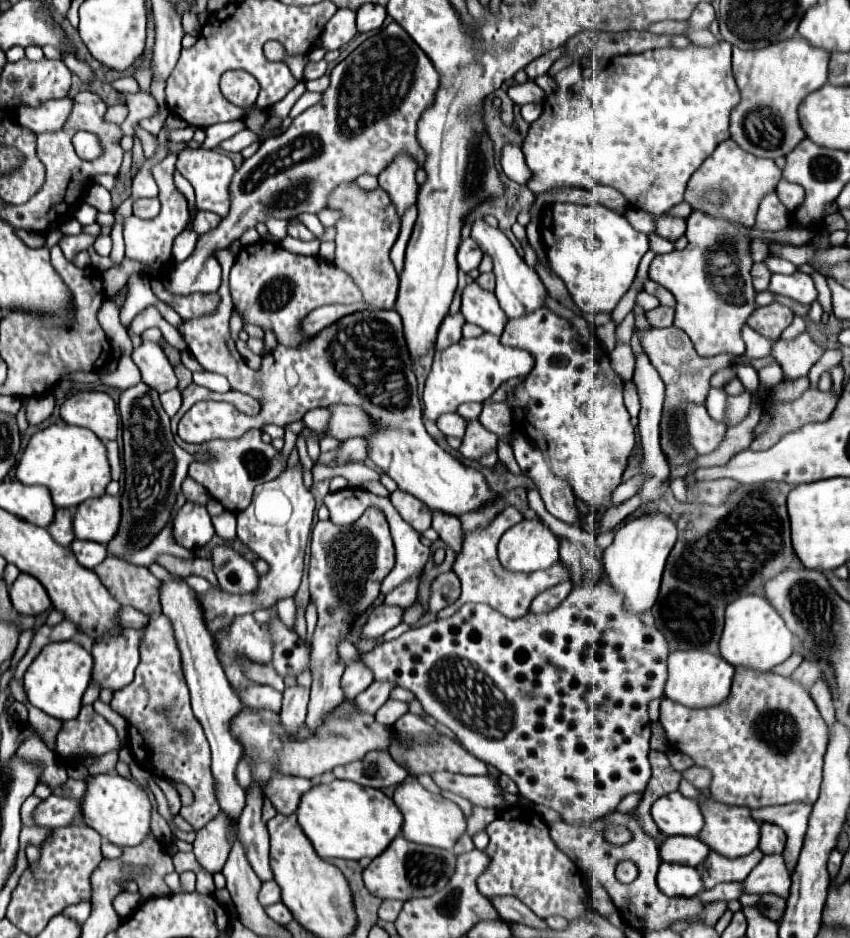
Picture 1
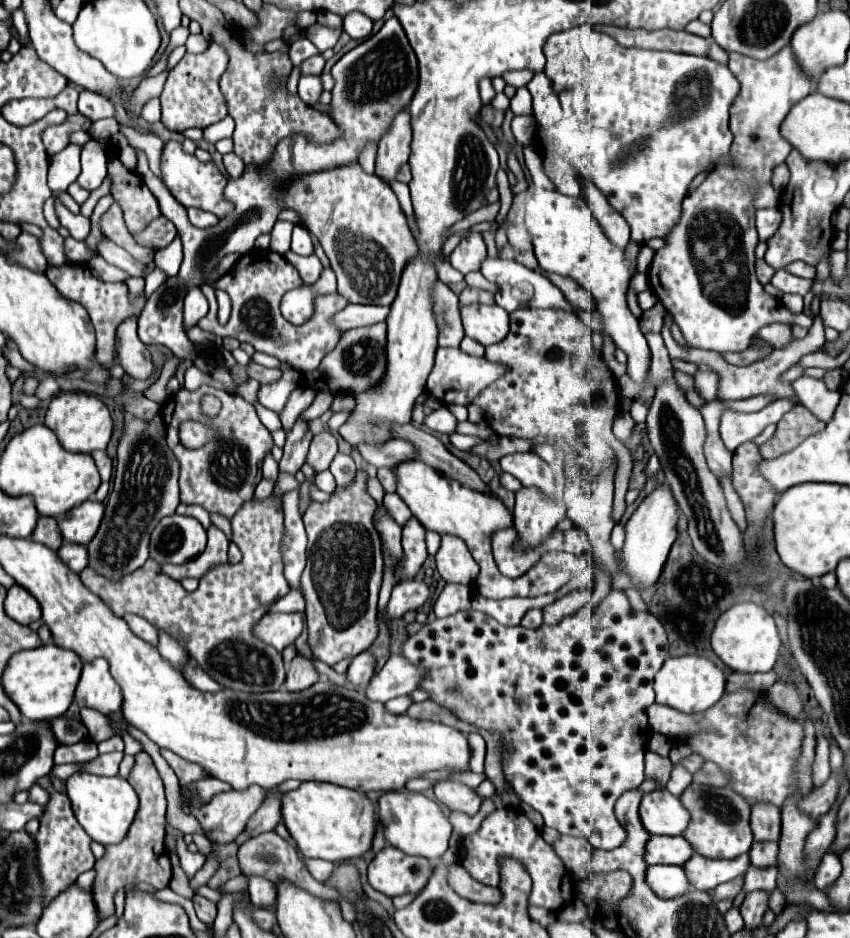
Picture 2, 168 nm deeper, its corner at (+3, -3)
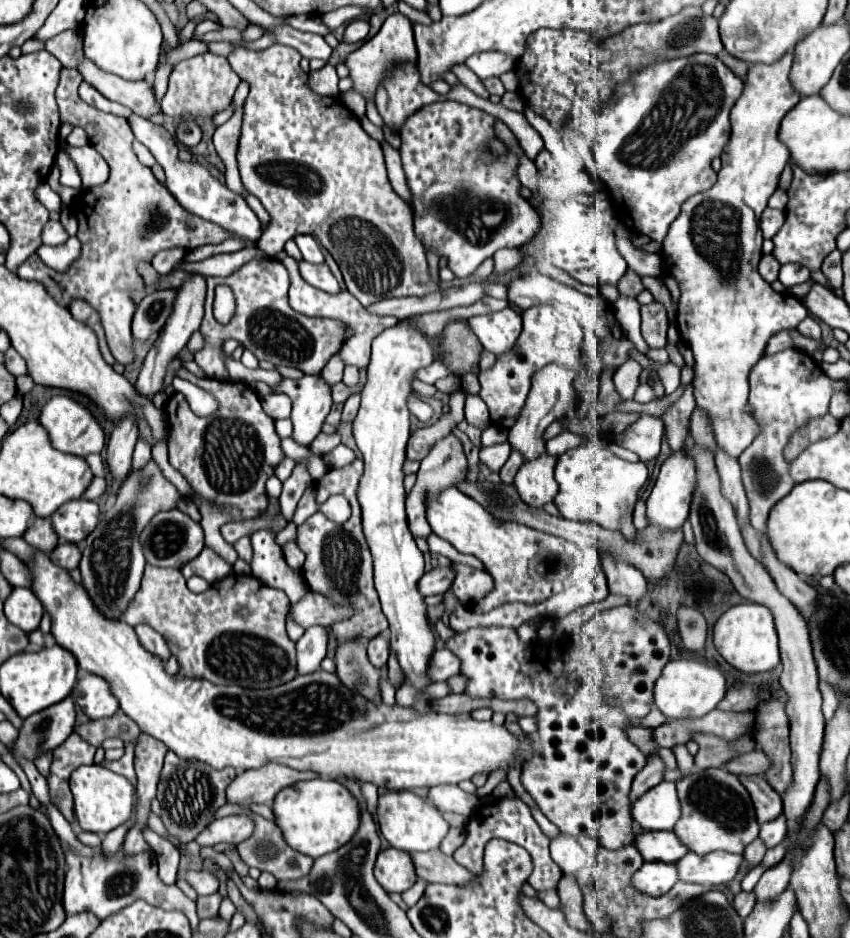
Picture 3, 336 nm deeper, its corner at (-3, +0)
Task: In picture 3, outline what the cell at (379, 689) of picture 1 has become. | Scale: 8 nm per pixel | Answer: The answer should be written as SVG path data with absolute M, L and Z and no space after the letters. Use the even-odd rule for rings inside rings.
M443 648L433 654L431 666L429 666L429 676L435 682L441 682L441 680L447 680L447 678L459 674L459 670L461 670L461 660L451 650Z

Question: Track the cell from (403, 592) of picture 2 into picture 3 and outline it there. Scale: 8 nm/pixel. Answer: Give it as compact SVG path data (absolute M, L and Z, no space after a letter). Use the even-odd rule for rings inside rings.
M453 564L449 566L437 566L431 572L427 572L421 580L419 580L419 592L423 596L431 596L431 594L445 594L451 584L455 580L455 568Z

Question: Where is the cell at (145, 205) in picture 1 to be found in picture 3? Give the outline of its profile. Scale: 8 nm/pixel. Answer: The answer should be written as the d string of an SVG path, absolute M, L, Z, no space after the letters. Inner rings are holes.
M61 68L59 86L55 92L61 122L71 126L79 126L87 132L89 146L93 146L109 164L109 180L101 186L83 190L79 198L73 202L73 210L77 210L77 238L81 242L81 256L65 270L55 272L47 264L41 262L37 254L31 254L17 270L17 276L23 280L39 282L45 290L59 302L69 308L69 304L77 298L91 304L99 316L105 330L107 346L117 362L129 364L133 362L133 338L131 338L131 314L135 312L135 302L131 298L133 290L143 290L143 278L137 270L141 260L151 262L151 258L165 248L197 248L203 244L219 244L225 238L235 238L227 234L223 228L207 222L179 206L175 196L153 176L151 168L143 166L131 144L133 134L127 126L125 118L105 114L95 106L83 102L77 94L79 84L83 82L77 70Z

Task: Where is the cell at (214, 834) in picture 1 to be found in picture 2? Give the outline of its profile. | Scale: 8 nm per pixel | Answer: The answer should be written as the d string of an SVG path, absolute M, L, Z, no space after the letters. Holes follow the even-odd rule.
M285 781L281 787L275 787L275 789L271 789L271 791L263 791L263 789L257 789L257 787L249 787L249 789L245 789L245 793L239 793L239 791L231 789L231 791L227 791L227 793L215 795L215 797L213 797L207 805L203 805L203 807L197 807L197 809L188 807L187 812L201 823L201 827L203 827L207 839L211 841L211 845L213 845L213 847L221 847L221 845L233 843L233 841L237 839L237 835L243 833L243 829L245 829L245 825L247 825L247 821L249 821L249 817L259 809L261 801L263 801L269 793L275 793L275 791L281 791L281 793L293 791L293 789L297 789L299 785L301 785L301 781Z

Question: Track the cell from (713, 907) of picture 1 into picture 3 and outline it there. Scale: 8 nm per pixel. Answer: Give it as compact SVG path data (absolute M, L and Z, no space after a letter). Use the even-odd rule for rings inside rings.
M755 838L755 840L745 848L743 858L745 858L745 860L751 864L751 868L753 868L753 866L761 864L761 860L763 860L765 852L767 852L767 848L765 848L765 844L761 842L761 838Z

